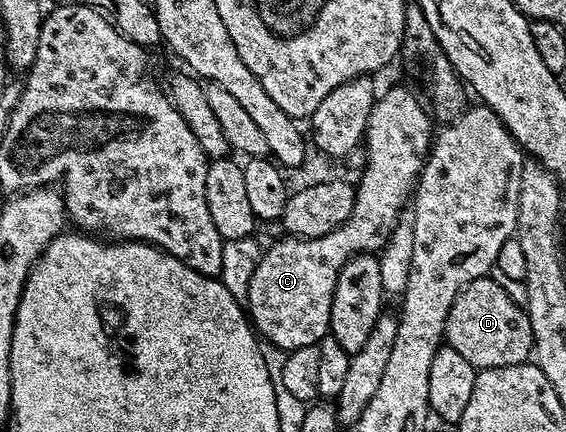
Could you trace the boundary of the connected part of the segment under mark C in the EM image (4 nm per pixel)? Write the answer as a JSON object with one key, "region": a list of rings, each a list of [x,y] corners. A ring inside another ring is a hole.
{"region":[[[411,89],[382,91],[365,127],[363,148],[369,151],[369,157],[361,181],[356,181],[353,209],[348,218],[325,236],[310,240],[284,238],[262,251],[261,260],[251,274],[247,315],[268,343],[290,353],[296,348],[318,345],[323,337],[330,335],[331,302],[339,270],[352,256],[376,253],[376,248],[388,242],[397,215],[410,199],[423,161],[429,155],[435,136],[432,123],[430,109]]]}

